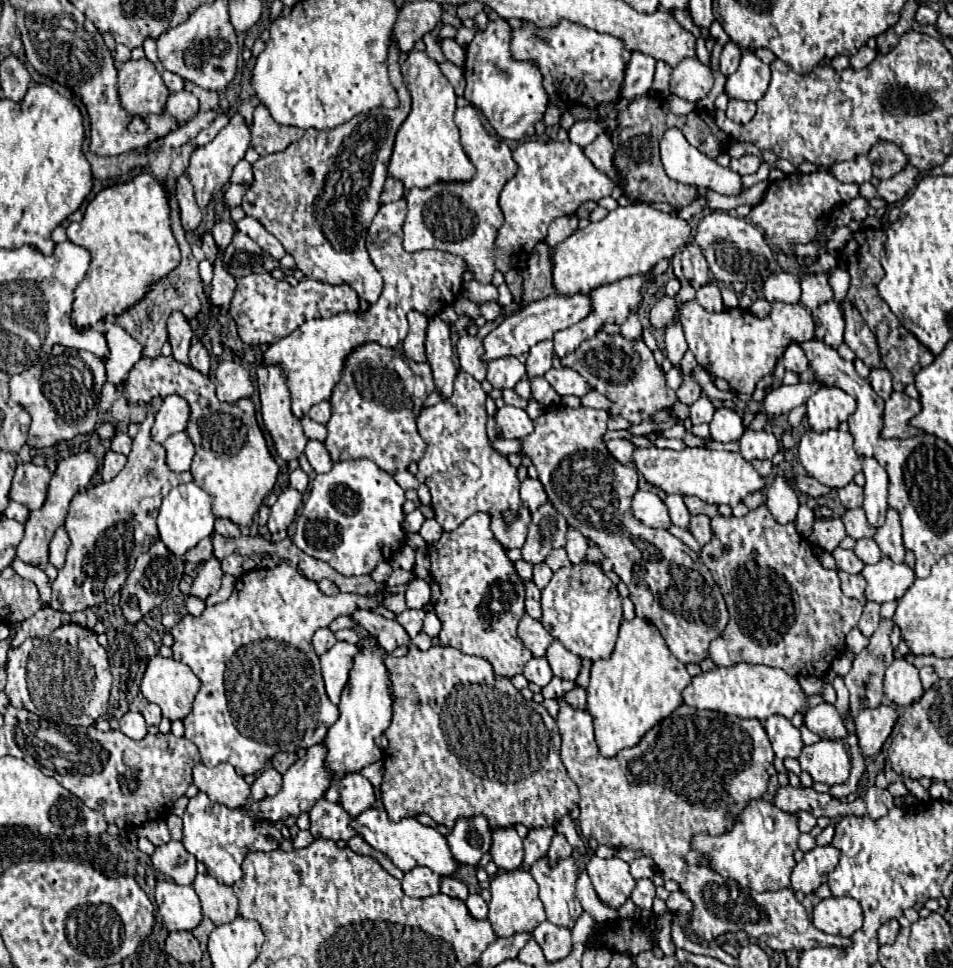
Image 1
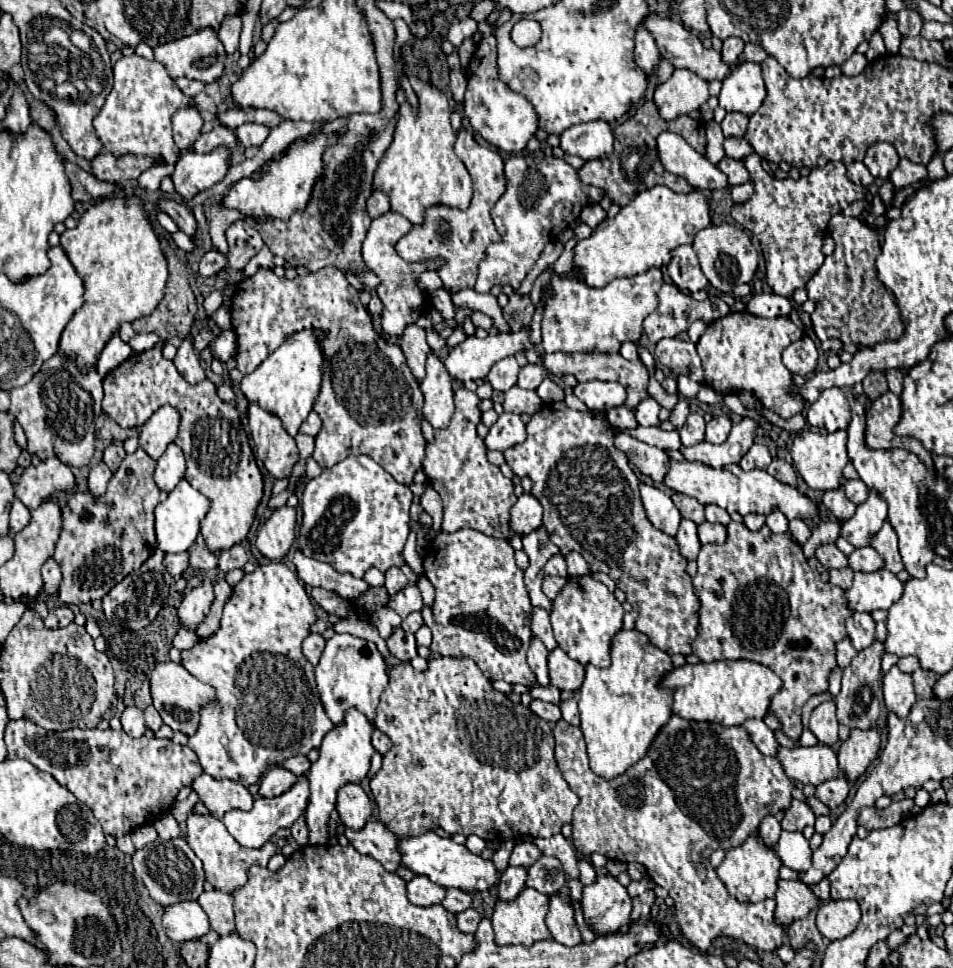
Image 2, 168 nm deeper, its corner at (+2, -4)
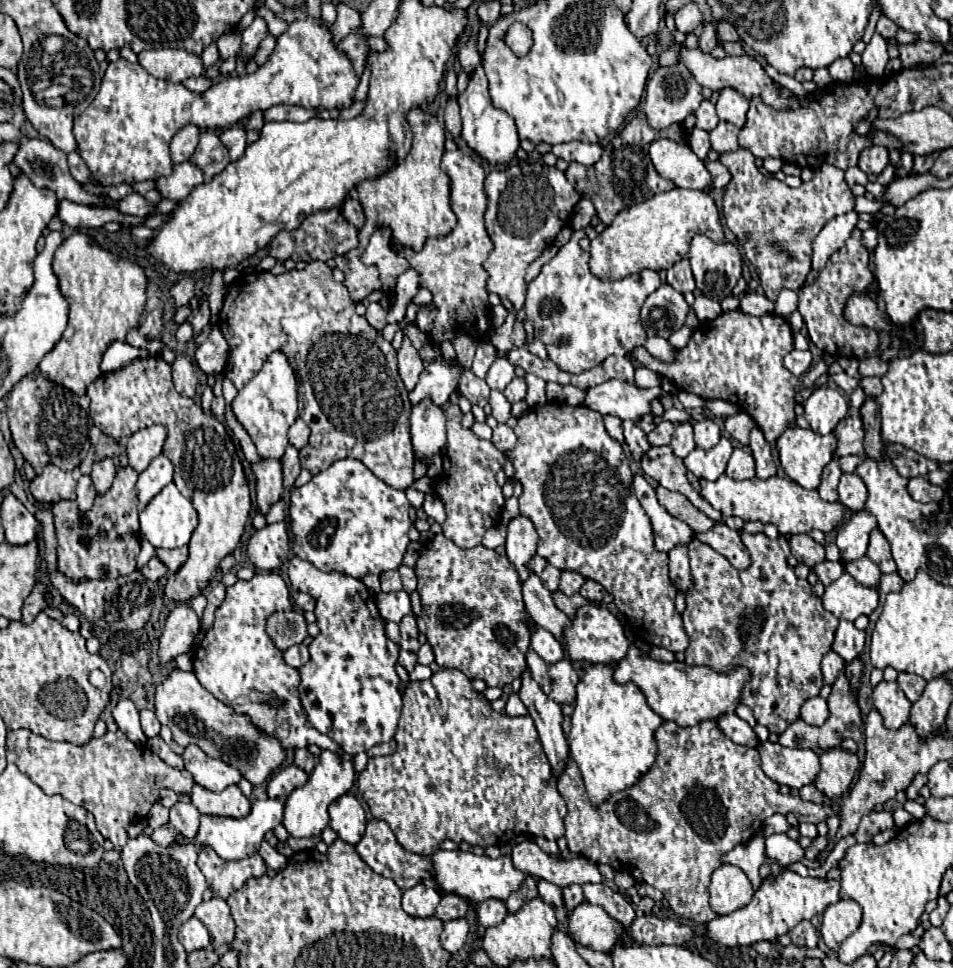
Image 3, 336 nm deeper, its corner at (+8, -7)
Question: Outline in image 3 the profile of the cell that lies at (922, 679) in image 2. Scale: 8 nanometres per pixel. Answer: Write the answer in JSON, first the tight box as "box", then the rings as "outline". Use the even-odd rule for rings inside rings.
{"box":[897,673,925,701],"outline":[[[899,673],[897,675],[897,685],[903,689],[903,693],[907,695],[909,701],[917,701],[925,689],[925,679],[913,673]]]}

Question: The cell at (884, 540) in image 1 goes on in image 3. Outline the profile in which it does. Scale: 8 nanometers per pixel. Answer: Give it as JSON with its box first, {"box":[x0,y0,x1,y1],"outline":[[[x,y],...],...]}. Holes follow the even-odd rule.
{"box":[867,529,895,573],"outline":[[[879,529],[871,531],[871,541],[869,541],[869,549],[867,549],[867,557],[879,565],[881,573],[895,573],[895,561],[891,557],[891,549],[887,539],[883,537],[883,533]]]}

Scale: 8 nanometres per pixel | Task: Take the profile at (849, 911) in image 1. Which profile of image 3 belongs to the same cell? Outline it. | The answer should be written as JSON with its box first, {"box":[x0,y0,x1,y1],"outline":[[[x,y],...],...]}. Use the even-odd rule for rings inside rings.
{"box":[821,899,863,951],"outline":[[[841,899],[839,903],[827,907],[821,921],[821,935],[825,945],[837,951],[839,943],[845,941],[861,925],[861,917],[863,917],[861,905],[851,899],[847,901]]]}

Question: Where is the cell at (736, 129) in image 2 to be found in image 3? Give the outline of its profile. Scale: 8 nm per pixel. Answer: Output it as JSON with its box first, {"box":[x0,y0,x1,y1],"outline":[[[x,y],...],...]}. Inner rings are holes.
{"box":[709,121,739,155],"outline":[[[721,121],[709,135],[711,135],[711,149],[717,151],[719,155],[739,149],[739,143],[737,143],[739,129],[735,125],[731,125],[731,123]]]}

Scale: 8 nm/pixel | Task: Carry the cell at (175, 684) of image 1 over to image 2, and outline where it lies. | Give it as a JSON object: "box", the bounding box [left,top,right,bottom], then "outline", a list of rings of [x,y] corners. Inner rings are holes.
{"box":[151,662,215,736],"outline":[[[163,662],[163,664],[157,664],[151,674],[151,696],[153,696],[153,706],[161,714],[163,722],[167,726],[171,726],[173,730],[179,730],[179,732],[191,736],[199,724],[201,704],[211,702],[215,698],[215,692],[209,684],[205,684],[205,682],[197,680],[193,674],[189,674],[181,664]]]}

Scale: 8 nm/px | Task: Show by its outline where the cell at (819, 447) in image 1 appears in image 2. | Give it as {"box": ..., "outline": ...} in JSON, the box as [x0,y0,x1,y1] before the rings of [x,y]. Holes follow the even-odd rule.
{"box":[791,430,849,490],"outline":[[[837,430],[835,434],[821,434],[821,432],[799,432],[793,436],[793,444],[791,444],[791,458],[793,458],[793,466],[795,470],[801,474],[801,478],[807,482],[809,488],[813,490],[837,490],[843,484],[843,468],[849,462],[849,454],[847,454],[847,432],[845,430]]]}

